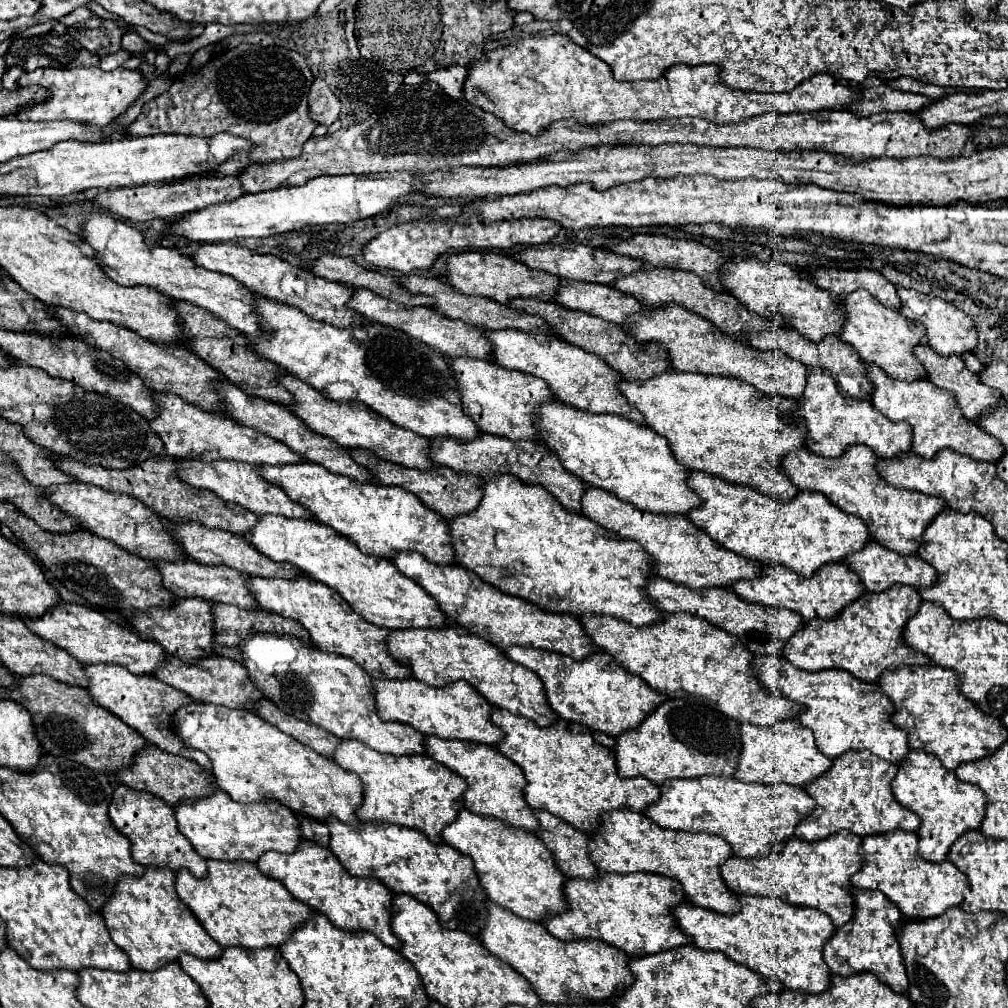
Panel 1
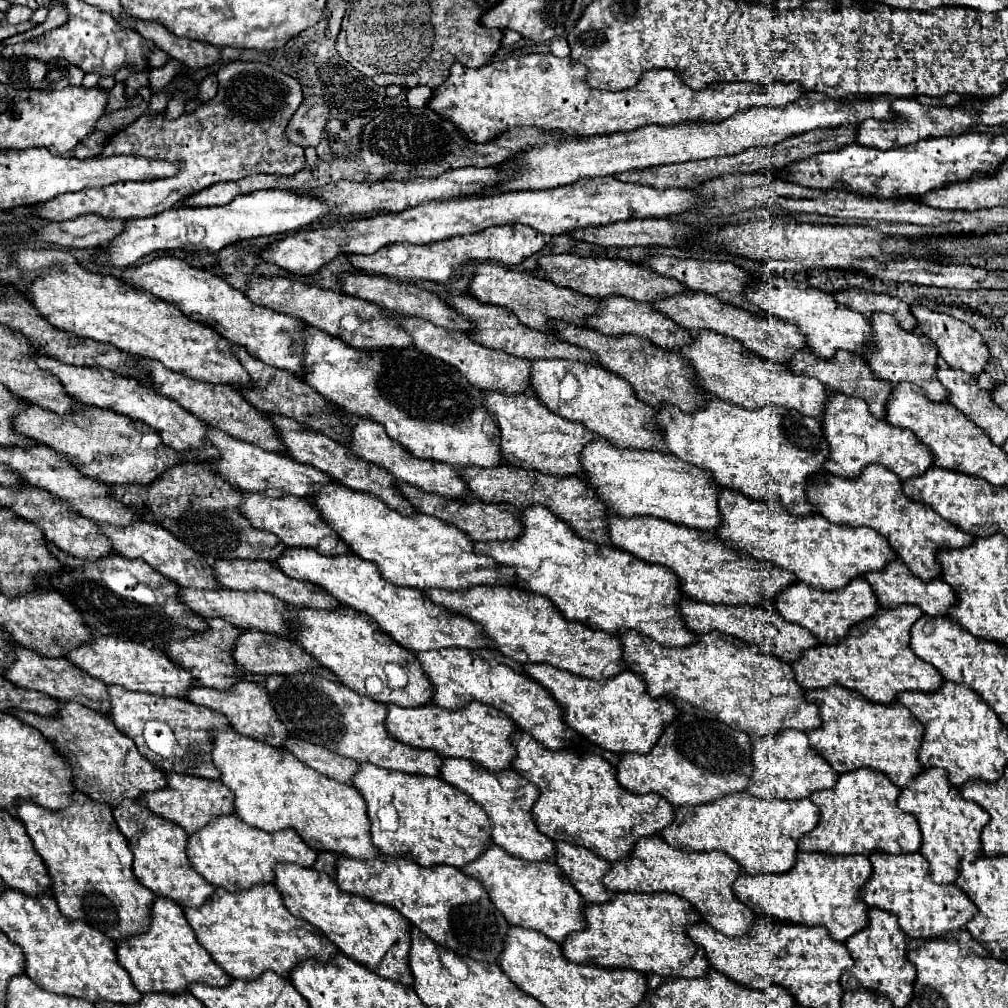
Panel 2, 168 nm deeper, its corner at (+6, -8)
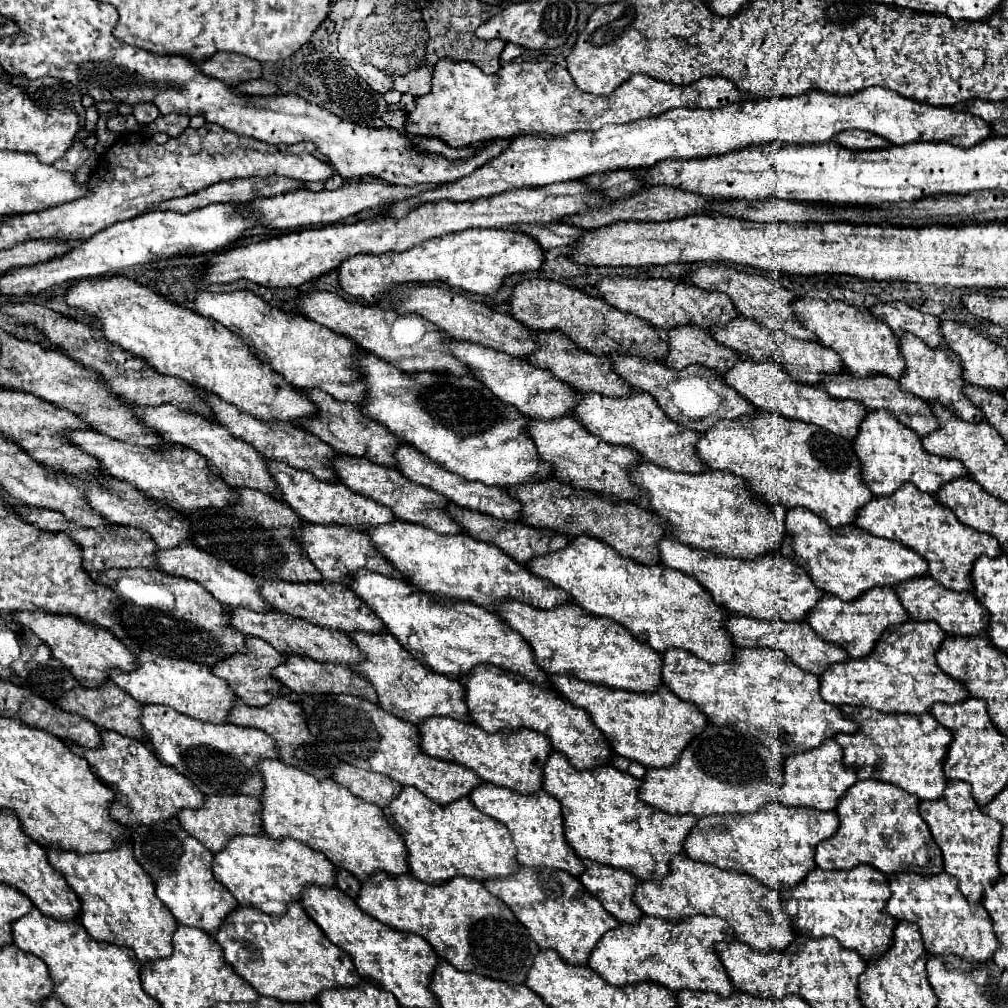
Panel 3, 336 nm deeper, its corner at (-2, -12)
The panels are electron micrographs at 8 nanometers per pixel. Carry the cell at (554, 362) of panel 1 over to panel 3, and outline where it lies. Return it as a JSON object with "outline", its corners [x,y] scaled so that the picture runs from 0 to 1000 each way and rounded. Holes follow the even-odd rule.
{"outline":[[[627,386],[619,394],[603,394],[597,390],[575,390],[575,392],[577,394],[573,396],[567,410],[591,434],[607,441],[627,443],[637,455],[647,457],[649,461],[657,461],[679,469],[700,467],[700,461],[690,453],[688,447],[694,430],[681,426],[675,420],[663,416],[661,410],[653,404],[649,394],[631,386]]]}

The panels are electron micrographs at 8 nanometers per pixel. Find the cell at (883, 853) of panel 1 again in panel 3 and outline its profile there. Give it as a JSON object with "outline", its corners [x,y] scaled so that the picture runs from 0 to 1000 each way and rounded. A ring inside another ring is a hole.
{"outline":[[[891,866],[891,868],[881,868],[883,876],[883,892],[879,894],[879,906],[885,908],[887,912],[899,912],[903,916],[909,916],[913,920],[913,928],[917,932],[917,939],[925,947],[952,947],[958,953],[978,953],[986,947],[988,943],[988,928],[984,922],[984,912],[978,908],[978,902],[972,896],[960,896],[958,890],[950,884],[950,876],[944,868],[940,866],[931,866],[931,868],[911,868],[911,866]]]}

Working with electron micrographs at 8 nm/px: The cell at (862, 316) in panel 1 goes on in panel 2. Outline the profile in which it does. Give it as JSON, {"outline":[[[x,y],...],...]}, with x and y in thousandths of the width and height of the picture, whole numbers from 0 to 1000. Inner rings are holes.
{"outline":[[[867,311],[863,313],[863,320],[865,320],[865,328],[867,334],[863,338],[863,346],[859,350],[859,360],[863,362],[863,366],[877,378],[883,380],[907,380],[911,384],[917,386],[919,394],[925,398],[938,398],[938,384],[931,378],[929,374],[929,356],[931,356],[931,348],[925,336],[911,332],[907,328],[897,328],[889,316],[881,311]]]}

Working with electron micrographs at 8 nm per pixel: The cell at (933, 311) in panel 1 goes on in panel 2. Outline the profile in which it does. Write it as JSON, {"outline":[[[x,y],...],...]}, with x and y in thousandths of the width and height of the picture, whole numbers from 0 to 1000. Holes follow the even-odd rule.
{"outline":[[[905,303],[905,311],[911,316],[913,330],[923,334],[931,342],[931,352],[942,366],[950,366],[950,368],[956,368],[962,372],[972,372],[978,366],[982,348],[980,348],[978,338],[974,336],[974,332],[968,326],[964,326],[960,320],[954,320],[942,313],[923,309],[917,303]]]}

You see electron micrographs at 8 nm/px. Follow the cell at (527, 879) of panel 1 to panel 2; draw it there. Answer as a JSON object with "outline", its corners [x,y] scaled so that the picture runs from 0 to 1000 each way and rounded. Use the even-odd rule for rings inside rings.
{"outline":[[[488,838],[472,854],[458,860],[458,864],[480,876],[488,896],[506,918],[536,924],[554,938],[558,938],[565,926],[581,922],[579,892],[548,854],[520,854],[506,850],[498,840]]]}

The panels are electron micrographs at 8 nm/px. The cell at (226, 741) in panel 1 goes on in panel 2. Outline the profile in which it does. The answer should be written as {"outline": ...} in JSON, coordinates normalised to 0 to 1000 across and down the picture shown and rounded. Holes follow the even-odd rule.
{"outline":[[[234,725],[214,727],[210,751],[212,759],[220,767],[220,777],[234,789],[234,809],[246,818],[264,824],[294,822],[300,834],[308,838],[312,844],[327,844],[349,852],[371,852],[373,848],[377,848],[377,844],[371,840],[367,832],[367,813],[363,809],[363,795],[359,793],[353,781],[333,777],[331,773],[323,773],[315,765],[304,761],[304,757],[296,755],[288,745],[276,745],[260,735],[244,733]]]}

